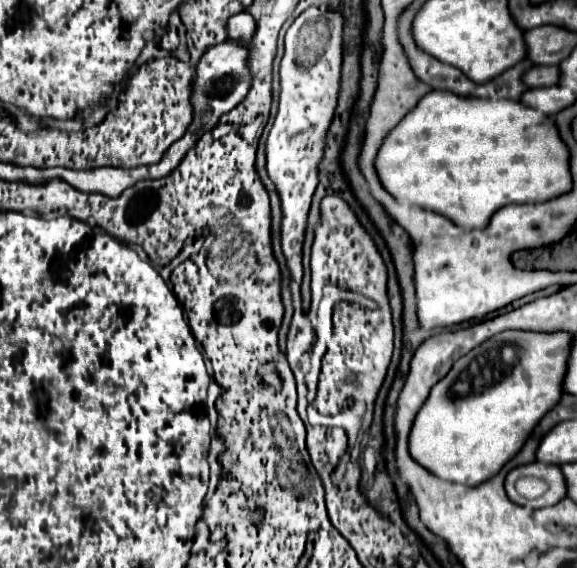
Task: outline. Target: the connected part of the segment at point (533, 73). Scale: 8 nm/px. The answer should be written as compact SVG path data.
M534 66L524 74L524 82L530 88L540 86L556 86L560 80L560 68L558 66Z

